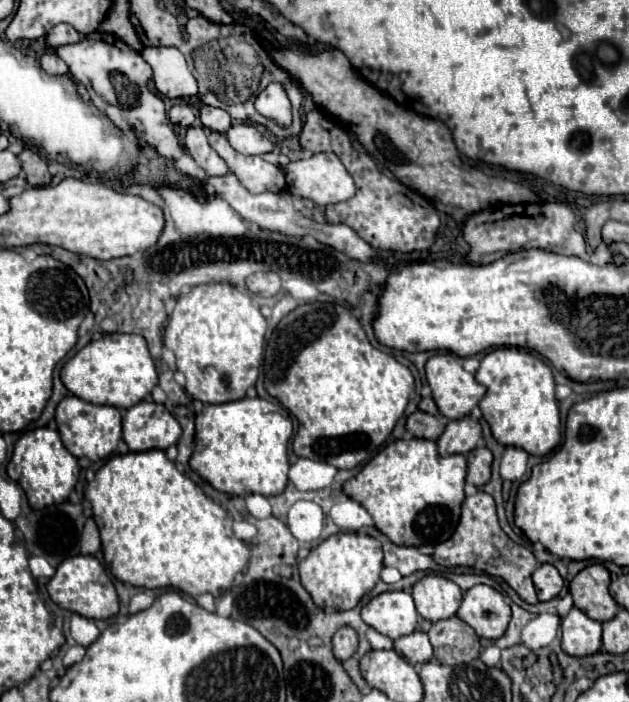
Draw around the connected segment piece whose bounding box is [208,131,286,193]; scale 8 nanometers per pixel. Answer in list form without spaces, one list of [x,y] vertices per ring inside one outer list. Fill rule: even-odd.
[[[210,131],[208,141],[210,147],[228,163],[230,171],[244,183],[250,193],[286,193],[286,179],[280,167],[264,161],[262,157],[240,155],[236,149],[232,149],[224,133]]]

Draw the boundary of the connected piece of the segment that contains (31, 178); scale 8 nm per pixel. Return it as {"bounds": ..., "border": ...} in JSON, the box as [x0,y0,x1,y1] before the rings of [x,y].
{"bounds":[18,149,52,187],"border":[[[24,149],[18,155],[20,163],[22,163],[22,171],[26,173],[26,179],[32,187],[40,187],[40,185],[50,185],[52,175],[48,173],[48,163],[46,159],[42,159],[38,153],[34,153],[32,149]]]}

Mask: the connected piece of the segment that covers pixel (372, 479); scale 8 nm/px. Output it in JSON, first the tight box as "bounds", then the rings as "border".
{"bounds":[344,439,466,545],"border":[[[398,439],[386,445],[374,459],[370,459],[362,471],[344,483],[344,493],[364,505],[364,509],[372,515],[376,529],[380,529],[392,543],[396,545],[436,545],[452,537],[458,519],[460,505],[464,501],[464,477],[466,477],[466,457],[464,455],[448,455],[440,457],[436,451],[436,443],[428,439]]]}

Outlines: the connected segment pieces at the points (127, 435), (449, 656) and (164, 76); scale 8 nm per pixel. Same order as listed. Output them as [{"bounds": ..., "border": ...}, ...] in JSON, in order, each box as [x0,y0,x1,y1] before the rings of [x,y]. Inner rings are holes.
[{"bounds":[122,401,180,451],"border":[[[140,401],[122,417],[122,439],[130,451],[166,449],[180,439],[180,425],[164,405]]]},{"bounds":[428,617,480,665],"border":[[[458,617],[432,623],[428,637],[434,647],[434,657],[444,665],[468,663],[480,653],[480,637]]]},{"bounds":[142,47,198,99],"border":[[[146,47],[142,57],[154,69],[156,89],[174,99],[174,97],[194,97],[198,95],[198,85],[190,73],[184,55],[176,47]]]}]

